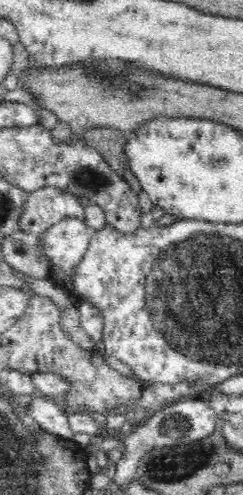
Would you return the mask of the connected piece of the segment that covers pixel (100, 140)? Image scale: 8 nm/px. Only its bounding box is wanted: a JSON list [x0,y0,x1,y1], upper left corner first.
[85,127,140,193]

